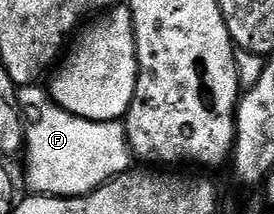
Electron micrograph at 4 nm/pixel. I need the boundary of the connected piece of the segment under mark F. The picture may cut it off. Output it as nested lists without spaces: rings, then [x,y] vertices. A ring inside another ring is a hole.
[[[55,105],[47,106],[41,109],[40,116],[33,123],[31,120],[26,131],[29,192],[53,197],[91,195],[93,191],[103,187],[109,179],[125,174],[133,166],[134,156],[128,150],[128,135],[124,131],[123,122],[99,123],[71,115],[69,111]]]

